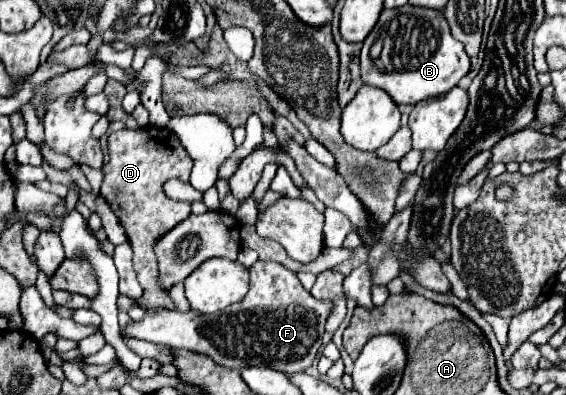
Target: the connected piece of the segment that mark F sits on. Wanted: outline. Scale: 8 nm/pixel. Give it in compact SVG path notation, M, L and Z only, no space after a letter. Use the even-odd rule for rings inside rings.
M258 260L250 268L250 290L240 300L238 304L232 304L224 308L222 312L214 314L198 314L194 310L182 314L182 312L162 312L156 316L146 314L144 320L132 322L126 330L122 330L122 336L134 336L142 340L150 340L156 344L168 344L172 348L182 348L190 350L196 354L206 354L210 356L216 364L226 366L226 368L236 368L244 370L250 366L266 366L284 374L296 374L296 372L306 372L314 360L316 354L322 346L322 336L324 336L324 326L334 308L332 300L316 300L298 280L298 276L284 268L278 262L262 262Z

